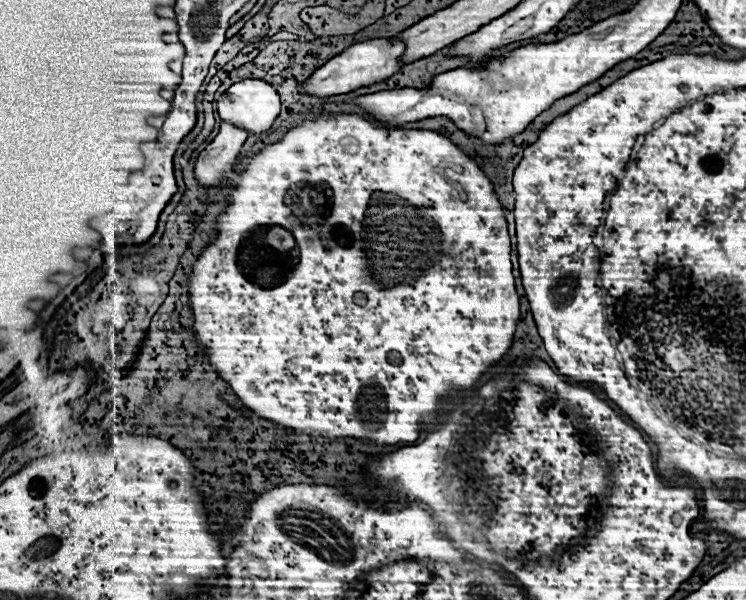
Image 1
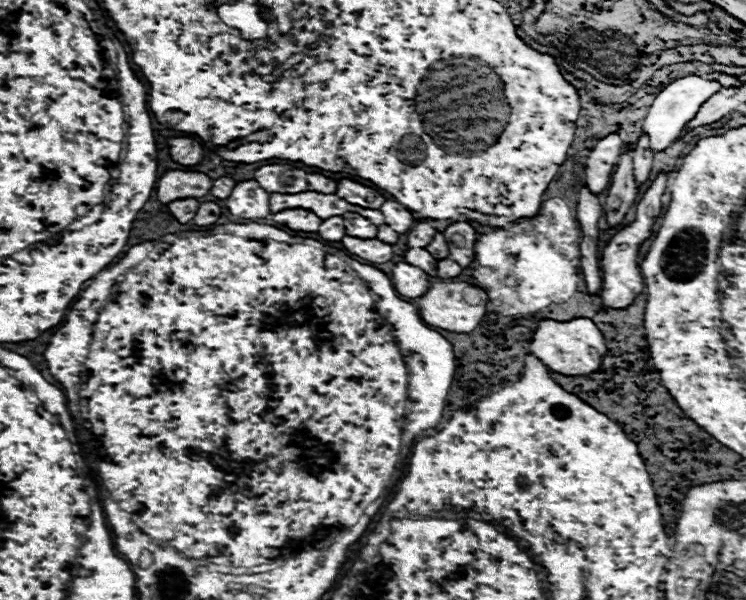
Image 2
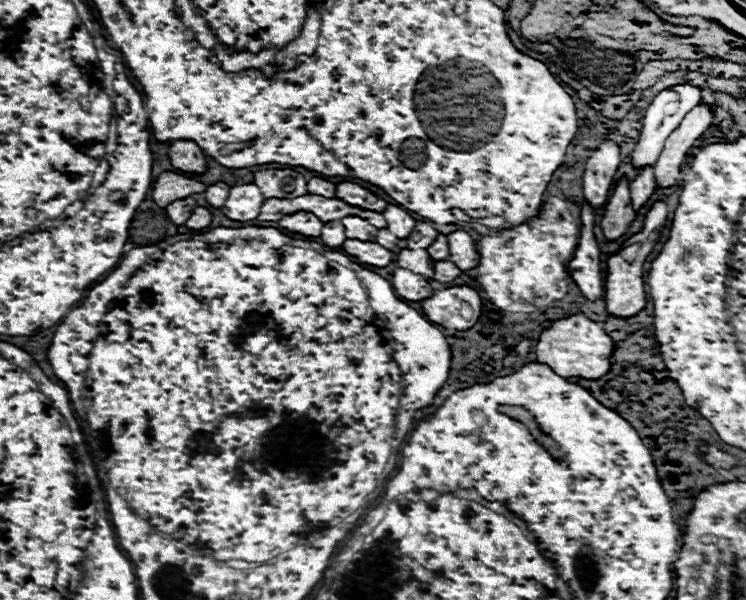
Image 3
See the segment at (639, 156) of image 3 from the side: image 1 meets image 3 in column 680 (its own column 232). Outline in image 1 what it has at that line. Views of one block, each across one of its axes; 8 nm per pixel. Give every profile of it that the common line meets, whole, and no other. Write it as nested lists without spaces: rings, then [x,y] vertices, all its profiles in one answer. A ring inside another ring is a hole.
[[[244,78],[236,84],[232,84],[222,100],[218,102],[218,110],[222,120],[230,120],[242,128],[246,128],[246,132],[254,132],[254,134],[262,134],[268,132],[272,128],[272,122],[276,120],[276,116],[280,114],[280,94],[276,92],[276,88],[266,82],[266,80],[258,80],[258,78]]]

